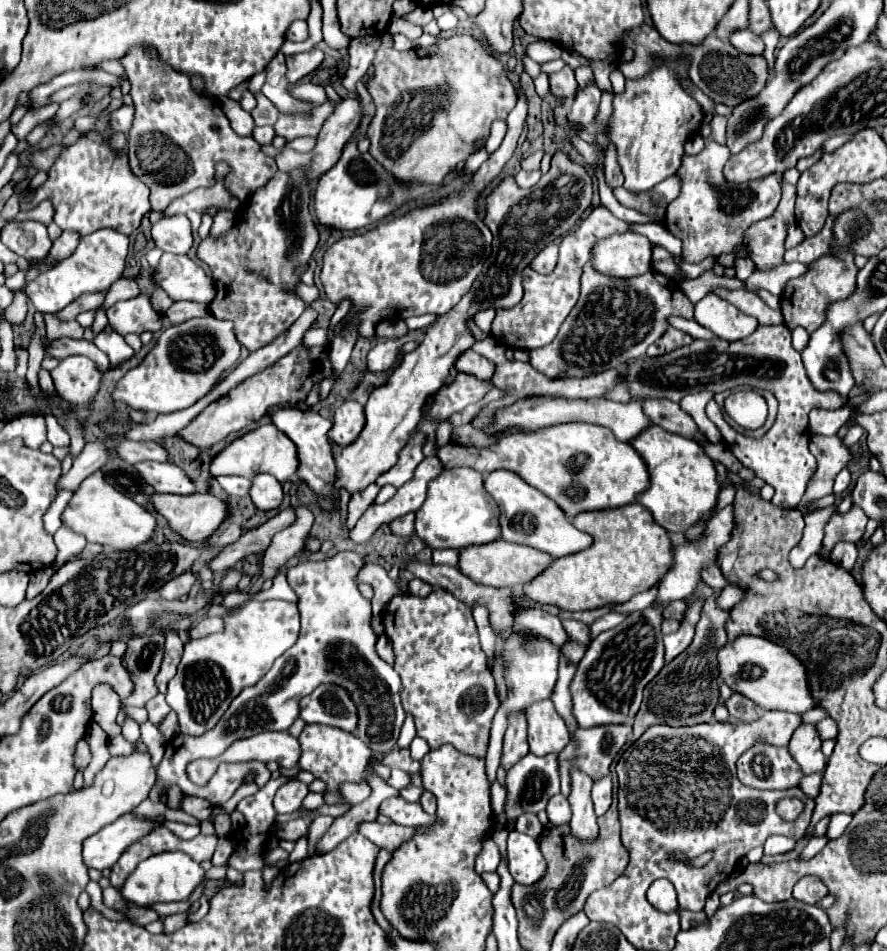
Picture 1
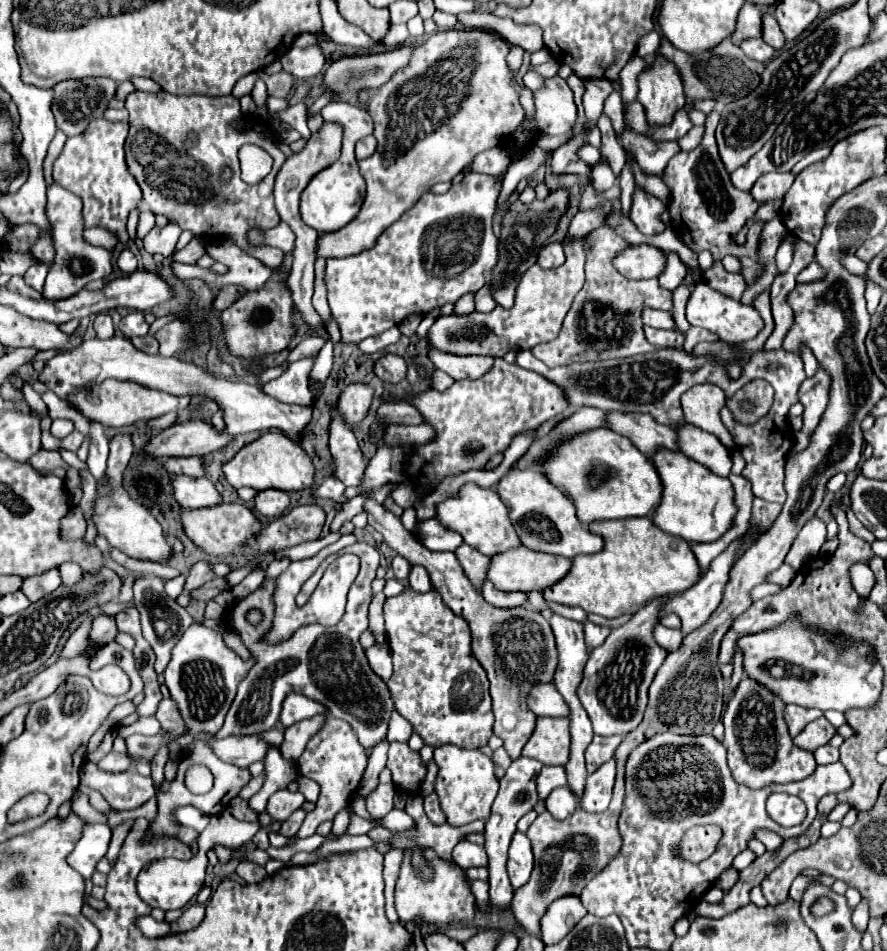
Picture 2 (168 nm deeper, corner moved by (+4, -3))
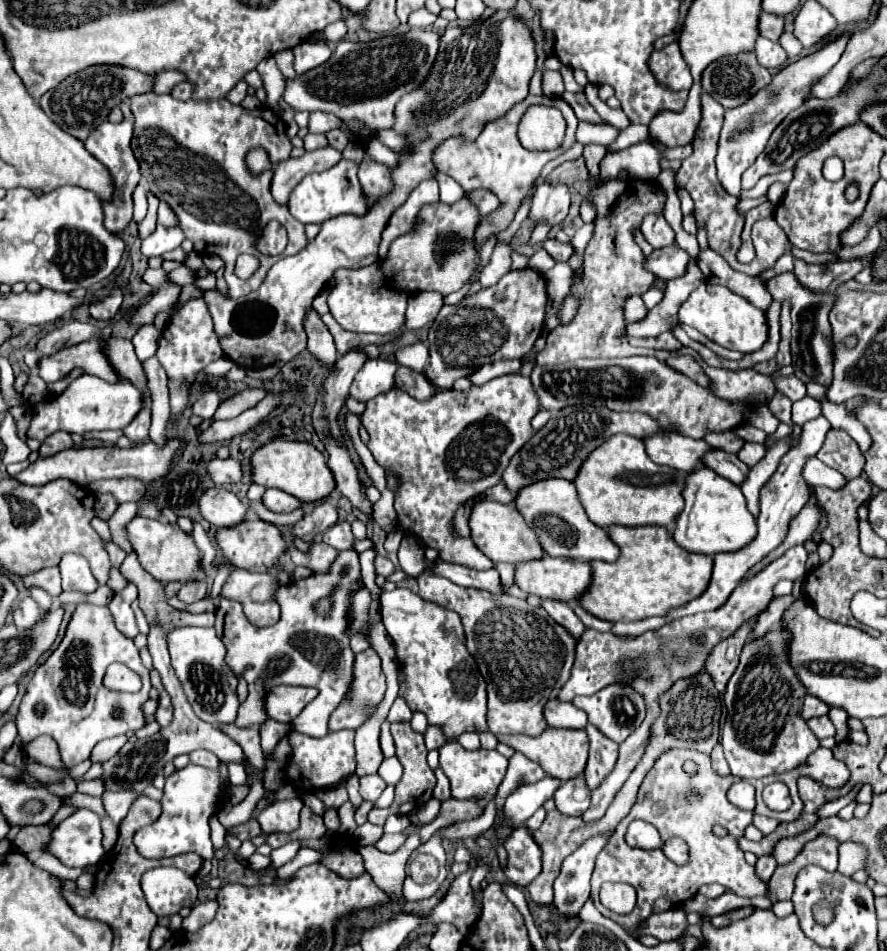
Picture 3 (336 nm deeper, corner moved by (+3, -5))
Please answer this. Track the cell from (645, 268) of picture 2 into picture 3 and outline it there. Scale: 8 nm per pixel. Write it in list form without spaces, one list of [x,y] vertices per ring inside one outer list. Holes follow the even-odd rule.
[[[669,245],[669,247],[663,247],[663,249],[653,251],[647,257],[645,267],[655,277],[661,277],[661,279],[669,281],[669,279],[675,279],[675,277],[685,275],[689,263],[691,263],[691,255],[685,249],[681,249],[679,245]]]

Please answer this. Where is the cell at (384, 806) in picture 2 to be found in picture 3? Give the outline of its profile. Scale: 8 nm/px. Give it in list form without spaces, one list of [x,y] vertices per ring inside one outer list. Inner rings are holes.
[[[375,773],[375,775],[365,775],[365,777],[361,777],[361,797],[363,797],[363,799],[377,801],[385,787],[387,787],[387,783],[385,783],[377,773]]]

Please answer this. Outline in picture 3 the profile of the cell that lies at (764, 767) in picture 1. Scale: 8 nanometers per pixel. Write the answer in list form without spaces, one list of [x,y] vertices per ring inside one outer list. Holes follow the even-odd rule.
[[[775,625],[765,637],[749,637],[723,695],[727,723],[723,725],[721,745],[733,775],[759,779],[783,773],[801,765],[819,747],[817,737],[801,719],[805,695],[805,685],[799,681],[797,671],[789,667],[789,635]]]

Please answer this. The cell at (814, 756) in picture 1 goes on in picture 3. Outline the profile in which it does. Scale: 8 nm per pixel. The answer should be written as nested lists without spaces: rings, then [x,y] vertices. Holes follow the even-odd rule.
[[[827,715],[823,717],[813,717],[807,721],[809,729],[817,735],[817,739],[823,739],[823,737],[833,737],[835,735],[835,725],[831,723],[831,719]]]

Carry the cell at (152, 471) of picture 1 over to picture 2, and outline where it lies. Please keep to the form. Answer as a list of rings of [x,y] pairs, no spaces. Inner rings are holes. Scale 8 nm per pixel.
[[[172,475],[172,491],[174,491],[176,501],[186,509],[210,507],[222,501],[216,487],[204,477]]]

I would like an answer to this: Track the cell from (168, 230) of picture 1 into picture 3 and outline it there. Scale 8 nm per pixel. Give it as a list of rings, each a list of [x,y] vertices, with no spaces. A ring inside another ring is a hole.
[[[157,225],[157,229],[141,241],[141,253],[145,257],[157,257],[157,255],[163,255],[165,251],[179,247],[183,239],[185,239],[185,235],[179,227],[169,229],[169,227]]]

